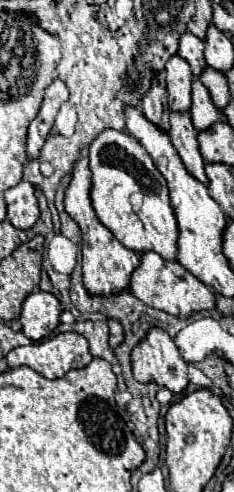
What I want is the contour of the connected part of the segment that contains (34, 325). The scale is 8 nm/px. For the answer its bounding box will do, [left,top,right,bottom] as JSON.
[19,290,63,342]

